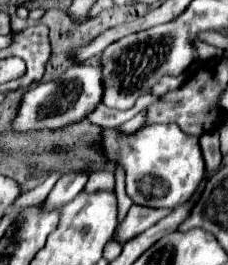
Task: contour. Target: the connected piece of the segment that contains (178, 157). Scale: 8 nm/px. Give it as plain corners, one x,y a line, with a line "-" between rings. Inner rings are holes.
151,125
125,137
119,137
115,129
105,129
103,145
105,153
121,161
127,173
127,195
143,207
175,209
193,197
205,177
199,139
185,135
177,125

